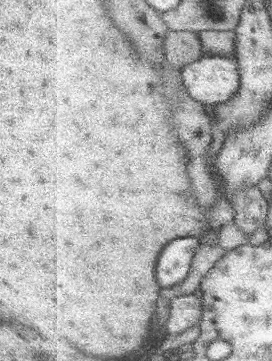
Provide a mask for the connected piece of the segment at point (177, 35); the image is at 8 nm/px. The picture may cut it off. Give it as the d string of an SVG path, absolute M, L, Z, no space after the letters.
M171 31L165 47L169 62L179 62L173 64L179 70L198 62L207 55L201 34L195 32Z

